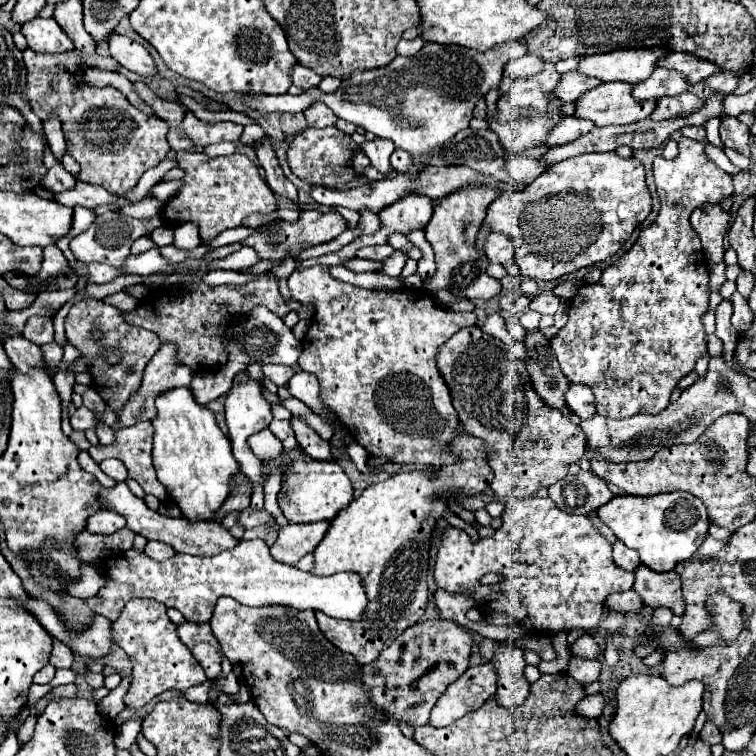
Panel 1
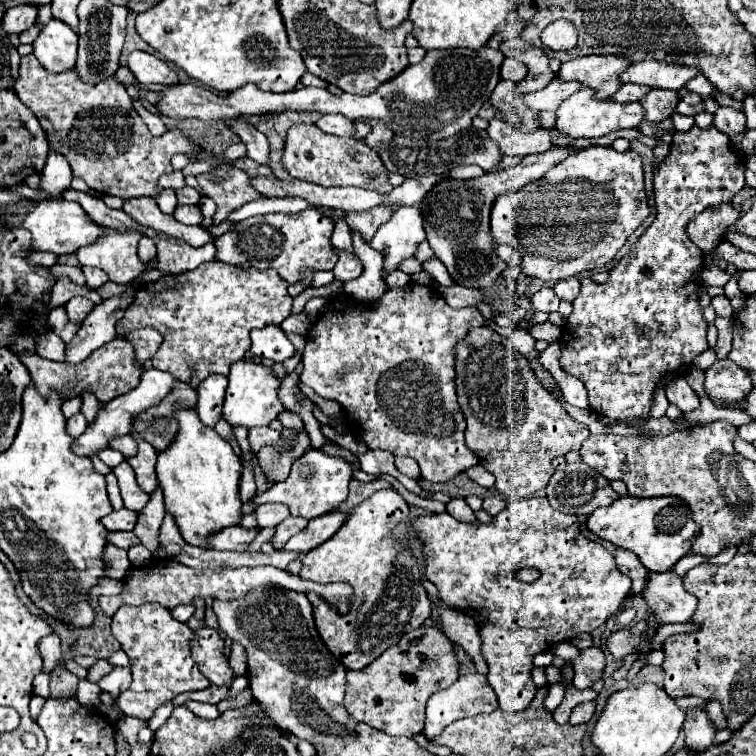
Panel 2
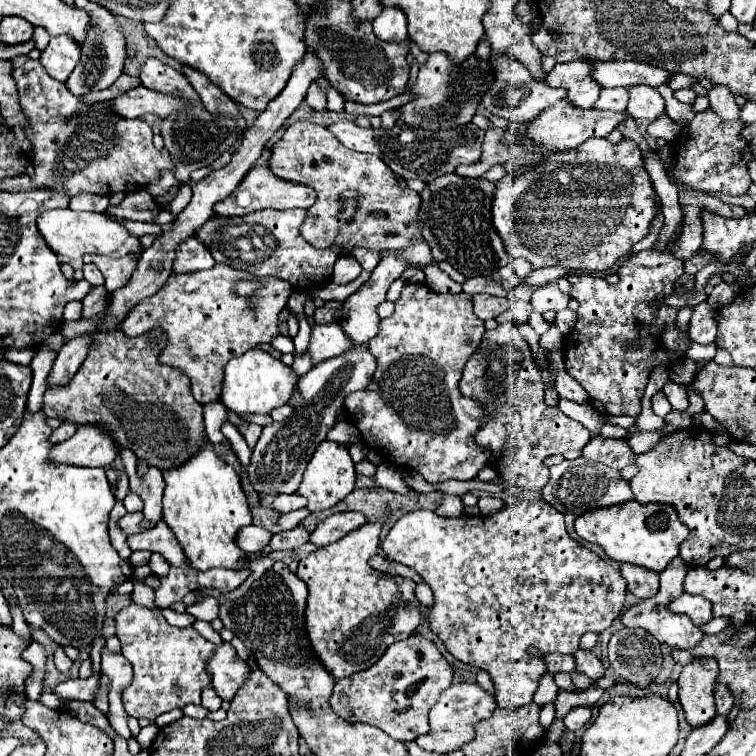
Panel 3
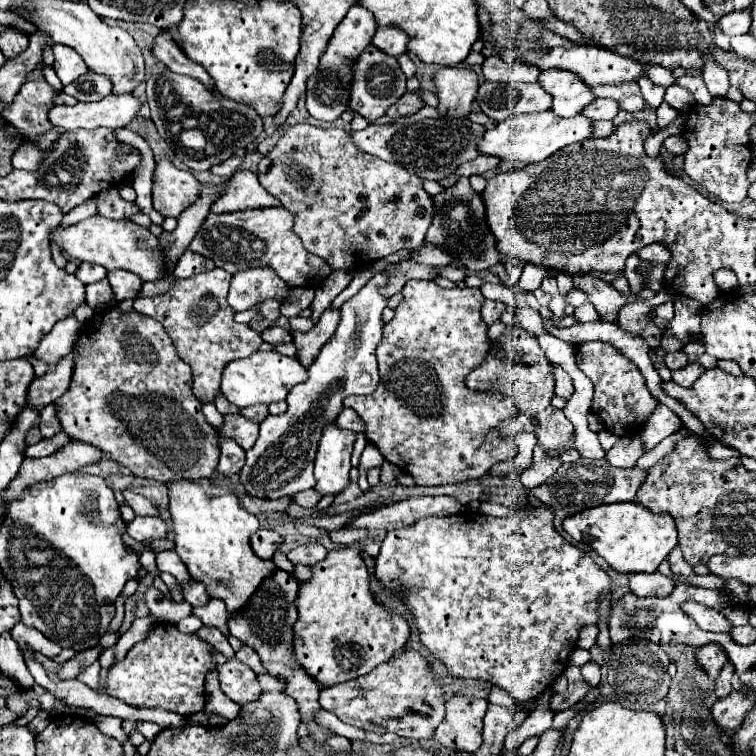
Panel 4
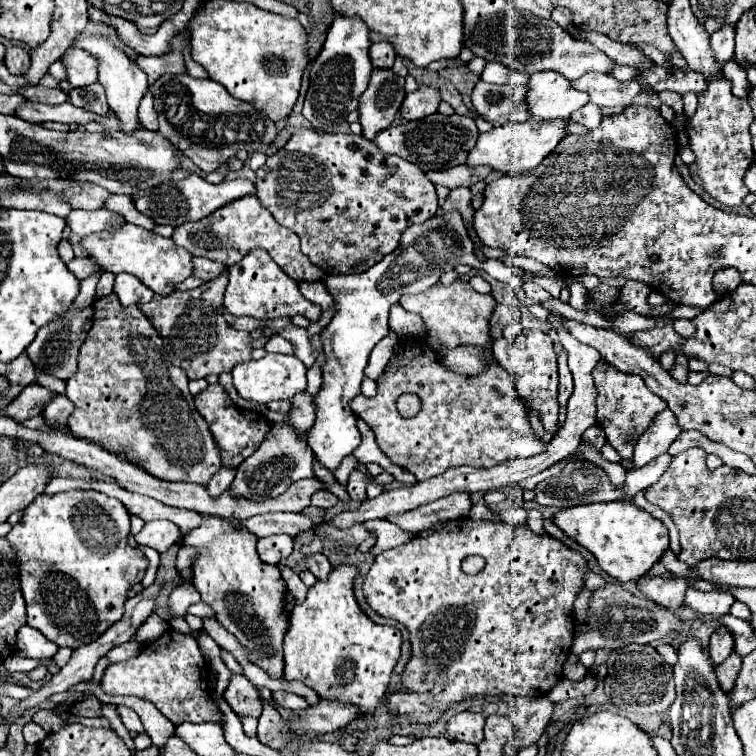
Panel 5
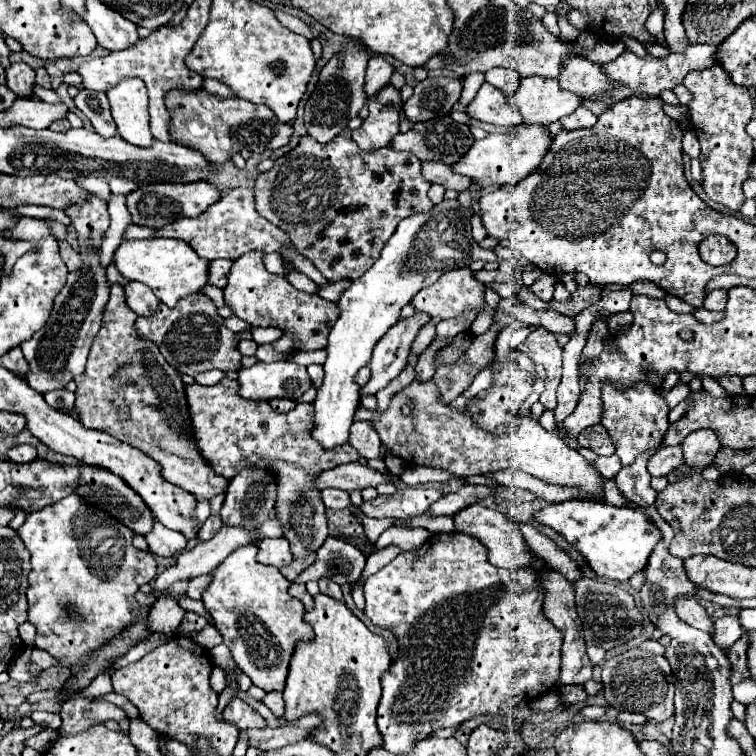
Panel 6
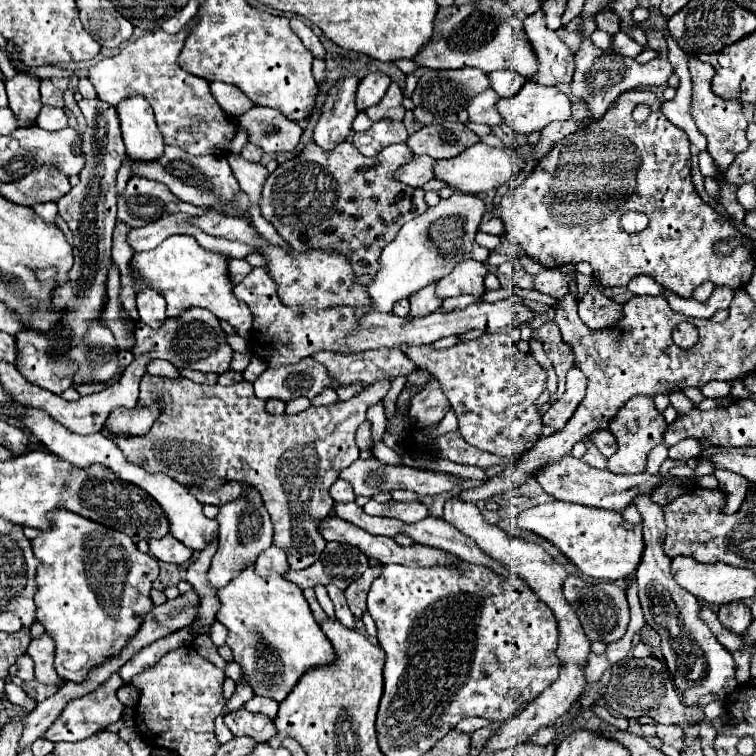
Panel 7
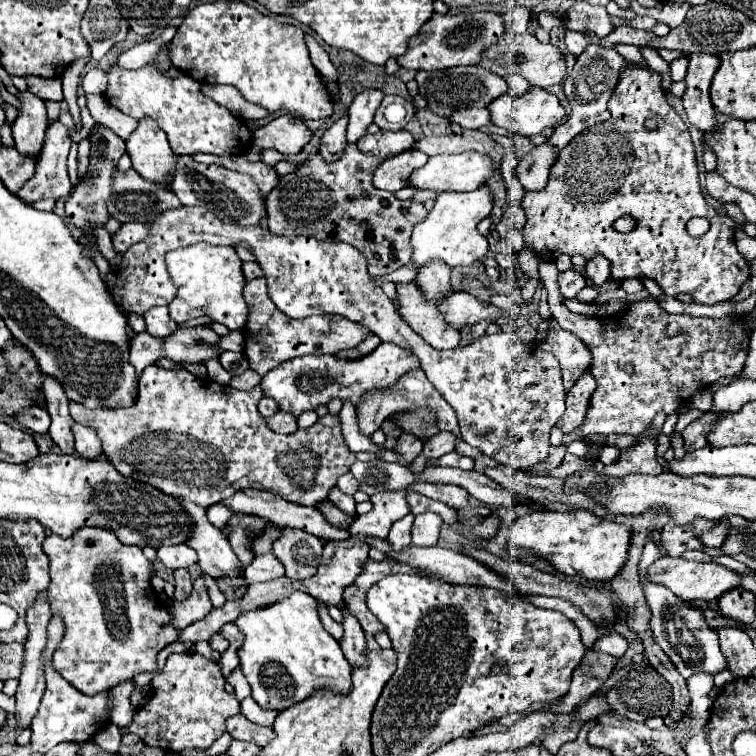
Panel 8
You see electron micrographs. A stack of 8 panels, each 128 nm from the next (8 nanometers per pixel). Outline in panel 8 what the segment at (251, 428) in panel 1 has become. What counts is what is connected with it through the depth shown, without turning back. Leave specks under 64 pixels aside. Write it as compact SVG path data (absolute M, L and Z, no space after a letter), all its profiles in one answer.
M382 342L372 354L360 360L338 360L336 356L322 354L322 356L298 356L294 360L282 362L262 378L260 388L264 396L274 398L278 402L280 410L302 414L304 410L314 410L320 404L328 404L328 400L332 398L340 400L348 398L354 404L358 404L362 392L370 388L388 388L404 372L412 368L420 368L414 354L396 344Z

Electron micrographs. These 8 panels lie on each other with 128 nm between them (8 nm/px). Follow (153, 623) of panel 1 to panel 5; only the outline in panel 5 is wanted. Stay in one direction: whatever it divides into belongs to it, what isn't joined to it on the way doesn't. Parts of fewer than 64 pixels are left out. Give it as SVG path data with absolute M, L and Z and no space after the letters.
M176 630L164 632L158 640L144 646L136 658L108 666L100 686L110 696L138 696L152 702L174 726L182 722L224 724L224 716L212 704L208 668L196 638Z

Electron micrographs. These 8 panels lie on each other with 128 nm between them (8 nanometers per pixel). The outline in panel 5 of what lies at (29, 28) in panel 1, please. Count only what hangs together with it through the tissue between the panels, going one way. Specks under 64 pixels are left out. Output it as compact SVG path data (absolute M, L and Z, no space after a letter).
M68 48L60 60L66 66L66 78L72 88L82 88L96 82L96 60L88 52L80 48Z

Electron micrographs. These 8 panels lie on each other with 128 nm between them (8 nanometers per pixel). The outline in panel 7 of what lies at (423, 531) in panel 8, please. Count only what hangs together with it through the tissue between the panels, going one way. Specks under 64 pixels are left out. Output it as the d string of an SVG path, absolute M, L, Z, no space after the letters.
M370 500L362 510L370 516L388 516L388 518L398 518L398 520L410 522L410 524L428 516L428 508L420 500L414 500L414 502L390 500L390 502L384 502L384 504Z

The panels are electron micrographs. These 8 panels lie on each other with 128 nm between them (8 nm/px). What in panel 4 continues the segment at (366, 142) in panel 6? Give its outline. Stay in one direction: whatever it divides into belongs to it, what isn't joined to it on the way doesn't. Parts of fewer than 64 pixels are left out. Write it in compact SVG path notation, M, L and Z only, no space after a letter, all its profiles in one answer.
M370 44L352 64L352 84L350 84L350 108L364 116L366 120L376 120L386 114L388 106L392 106L396 100L402 98L406 92L406 76L398 66L398 60L394 56L388 56L386 52L380 52L374 44Z

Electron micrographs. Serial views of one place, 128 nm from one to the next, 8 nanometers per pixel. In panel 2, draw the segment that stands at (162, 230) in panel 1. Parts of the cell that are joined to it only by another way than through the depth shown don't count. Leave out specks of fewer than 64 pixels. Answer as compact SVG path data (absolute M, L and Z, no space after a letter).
M140 228L144 236L150 236L158 248L158 268L162 272L172 272L172 274L182 274L188 270L198 268L204 262L210 262L216 258L216 248L214 244L206 244L202 248L192 248L184 240L172 238L164 232L158 232L154 228Z

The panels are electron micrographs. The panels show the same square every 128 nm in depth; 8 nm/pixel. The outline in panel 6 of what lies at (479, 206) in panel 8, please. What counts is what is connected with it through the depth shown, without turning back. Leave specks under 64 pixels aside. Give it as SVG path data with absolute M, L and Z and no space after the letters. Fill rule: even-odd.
M442 200L440 204L436 204L432 208L432 212L424 212L424 214L416 214L410 218L404 218L394 236L388 240L388 244L384 246L380 258L374 262L374 266L360 276L358 280L352 280L350 288L346 288L340 296L340 300L336 302L340 308L340 316L334 324L334 328L328 334L328 344L326 344L326 352L328 358L324 362L324 382L318 390L318 396L314 400L314 428L312 428L312 438L324 448L324 450L332 450L338 446L344 446L350 442L350 426L352 426L352 418L356 408L360 406L360 386L356 384L354 376L360 368L368 366L368 360L372 358L372 350L376 346L376 342L388 332L388 328L392 328L398 322L400 310L426 286L432 286L444 272L452 270L452 268L464 268L468 266L472 260L484 260L484 262L498 262L498 256L492 250L482 250L472 234L470 234L470 214L460 206L458 200ZM440 222L450 222L450 228L446 232L450 232L450 240L444 240L446 236L438 232L438 224Z

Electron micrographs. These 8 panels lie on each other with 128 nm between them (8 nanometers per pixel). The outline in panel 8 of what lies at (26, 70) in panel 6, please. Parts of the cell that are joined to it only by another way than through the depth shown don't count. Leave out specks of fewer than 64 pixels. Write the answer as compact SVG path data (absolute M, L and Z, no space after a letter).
M30 90L20 92L16 98L20 102L20 110L12 124L12 136L20 154L36 158L44 144L44 132L48 128L46 106L44 100L40 100Z

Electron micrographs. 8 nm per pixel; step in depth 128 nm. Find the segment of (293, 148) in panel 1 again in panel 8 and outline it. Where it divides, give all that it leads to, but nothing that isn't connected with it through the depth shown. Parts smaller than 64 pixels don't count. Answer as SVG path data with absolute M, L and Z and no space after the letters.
M346 144L340 160L328 164L320 154L310 154L292 174L280 176L276 188L266 196L268 230L276 236L316 236L324 242L346 242L356 246L356 250L366 258L370 276L382 276L398 270L410 260L410 234L412 228L422 222L428 210L414 200L398 200L394 192L378 190L372 184L372 168L388 160L386 156L364 156L356 144Z

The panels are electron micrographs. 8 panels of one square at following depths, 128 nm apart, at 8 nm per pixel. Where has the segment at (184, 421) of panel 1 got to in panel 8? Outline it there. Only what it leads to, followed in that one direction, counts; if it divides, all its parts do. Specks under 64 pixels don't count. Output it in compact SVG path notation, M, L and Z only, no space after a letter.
M296 590L284 600L240 614L234 624L244 634L244 644L238 652L240 668L252 688L252 698L262 708L280 712L318 688L336 688L336 692L352 688L352 666L344 660L338 640L322 628L312 596Z

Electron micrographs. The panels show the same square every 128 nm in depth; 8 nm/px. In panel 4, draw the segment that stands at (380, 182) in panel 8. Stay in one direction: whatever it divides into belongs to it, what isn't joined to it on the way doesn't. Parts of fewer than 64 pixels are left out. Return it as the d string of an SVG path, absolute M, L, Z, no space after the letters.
M478 156L476 160L472 160L472 162L468 162L468 164L460 164L460 168L450 176L450 178L446 178L446 180L440 180L440 184L444 186L444 188L448 188L448 186L452 186L460 176L472 176L472 174L484 174L484 172L488 172L488 170L496 170L498 166L500 166L500 158L496 158L496 156Z

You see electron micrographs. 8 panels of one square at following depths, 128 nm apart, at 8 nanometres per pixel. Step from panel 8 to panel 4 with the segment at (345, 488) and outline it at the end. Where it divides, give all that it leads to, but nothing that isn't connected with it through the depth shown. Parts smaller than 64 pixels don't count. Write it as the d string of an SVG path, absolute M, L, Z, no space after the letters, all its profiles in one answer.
M304 490L304 492L298 492L292 496L294 504L300 504L302 508L314 508L316 502L320 500L320 496L316 494L316 490Z

